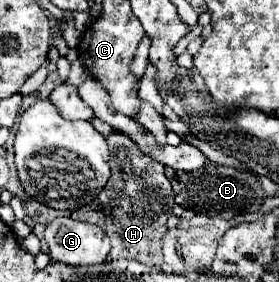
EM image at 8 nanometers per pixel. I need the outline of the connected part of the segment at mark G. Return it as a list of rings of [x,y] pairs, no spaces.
[[[69,217],[55,219],[43,233],[53,261],[69,265],[95,265],[109,255],[107,233],[91,223],[73,221]]]

